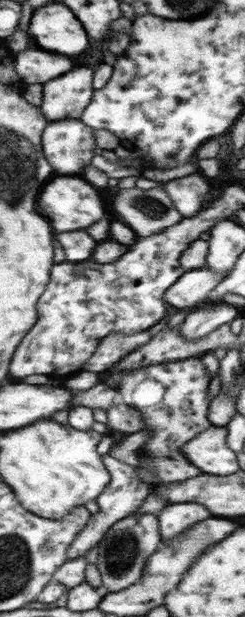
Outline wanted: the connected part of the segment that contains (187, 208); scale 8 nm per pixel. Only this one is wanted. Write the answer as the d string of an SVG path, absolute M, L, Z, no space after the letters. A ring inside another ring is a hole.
M200 172L176 178L167 182L154 181L151 179L139 179L139 189L165 188L166 192L175 201L177 209L187 218L192 218L203 210L203 203L209 195L209 183ZM163 185L163 187L159 187Z

